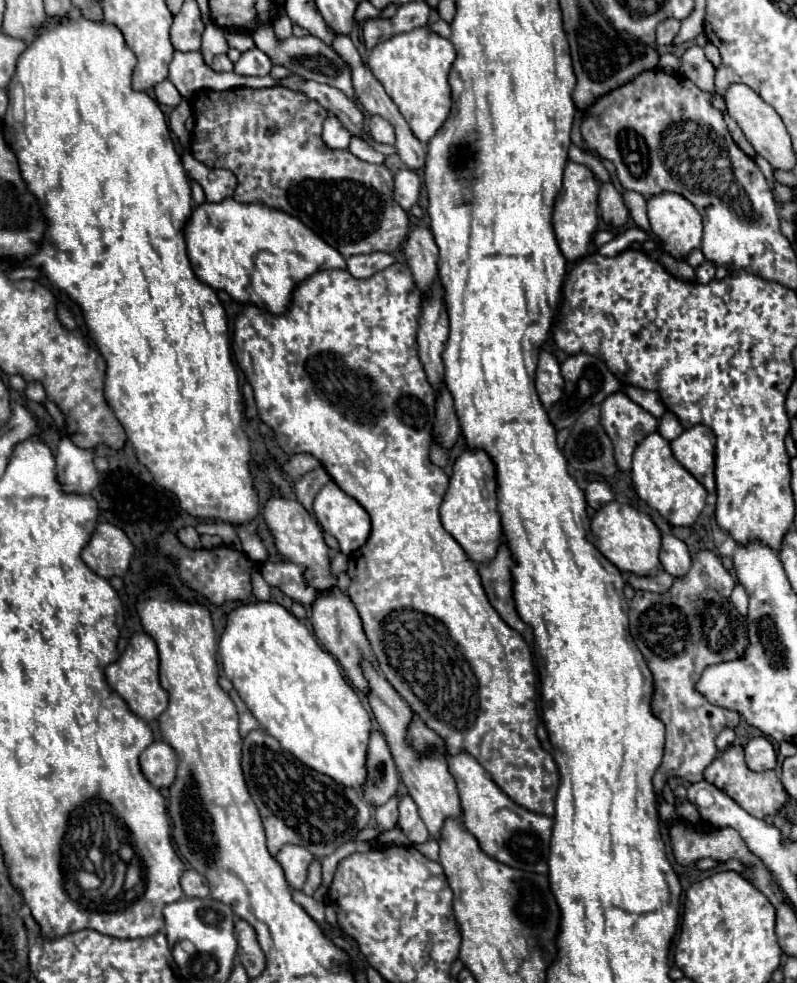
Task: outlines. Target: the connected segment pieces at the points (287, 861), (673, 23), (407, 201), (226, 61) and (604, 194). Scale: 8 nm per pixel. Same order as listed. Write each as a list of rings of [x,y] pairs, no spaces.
[[[288,844],[278,852],[276,860],[284,870],[288,886],[300,890],[304,886],[304,882],[306,882],[306,874],[308,874],[310,862],[314,862],[314,856],[302,846]]]
[[[666,18],[666,20],[662,20],[660,24],[658,24],[658,28],[656,28],[656,44],[672,44],[672,40],[674,40],[674,36],[678,34],[678,30],[680,30],[680,22],[678,20],[674,20],[674,18]]]
[[[402,168],[394,174],[394,200],[404,208],[410,210],[420,198],[420,176],[414,170]]]
[[[218,54],[218,56],[214,56],[214,62],[212,62],[212,68],[214,68],[216,72],[232,72],[234,64],[230,62],[230,58],[228,58],[226,54]]]
[[[602,182],[600,184],[600,212],[604,222],[608,222],[614,228],[624,226],[628,220],[628,208],[622,200],[622,194],[614,188],[612,182]]]

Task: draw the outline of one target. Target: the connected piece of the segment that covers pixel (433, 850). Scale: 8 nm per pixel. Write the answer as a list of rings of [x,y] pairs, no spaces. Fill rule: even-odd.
[[[430,840],[421,845],[414,845],[414,847],[424,854],[427,858],[437,861],[439,856],[439,844],[436,840]]]

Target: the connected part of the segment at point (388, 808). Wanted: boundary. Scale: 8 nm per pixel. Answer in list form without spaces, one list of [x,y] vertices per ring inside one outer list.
[[[390,798],[386,804],[378,806],[374,812],[374,826],[378,832],[394,830],[398,824],[398,798]]]

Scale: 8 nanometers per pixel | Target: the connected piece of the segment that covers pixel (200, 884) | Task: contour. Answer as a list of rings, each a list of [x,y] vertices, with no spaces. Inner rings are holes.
[[[186,870],[180,878],[180,886],[186,896],[196,896],[196,898],[206,898],[210,896],[210,888],[204,876],[200,876],[196,870]]]

